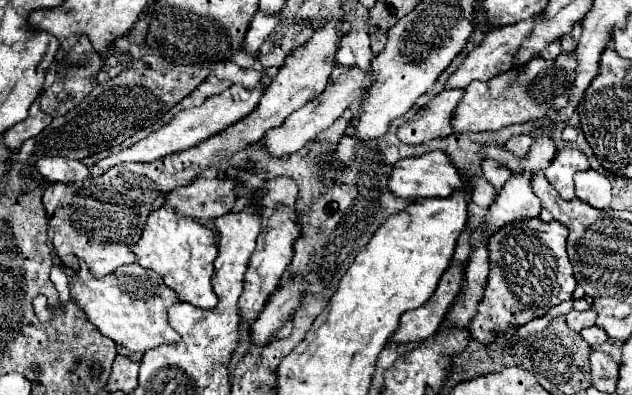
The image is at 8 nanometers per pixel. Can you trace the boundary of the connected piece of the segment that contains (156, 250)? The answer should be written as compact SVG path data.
M159 207L147 217L141 239L131 247L131 251L137 255L137 263L159 273L163 283L173 289L181 301L201 309L213 309L217 305L217 297L211 287L213 259L217 257L213 231L205 229L193 219L173 215L173 211Z

